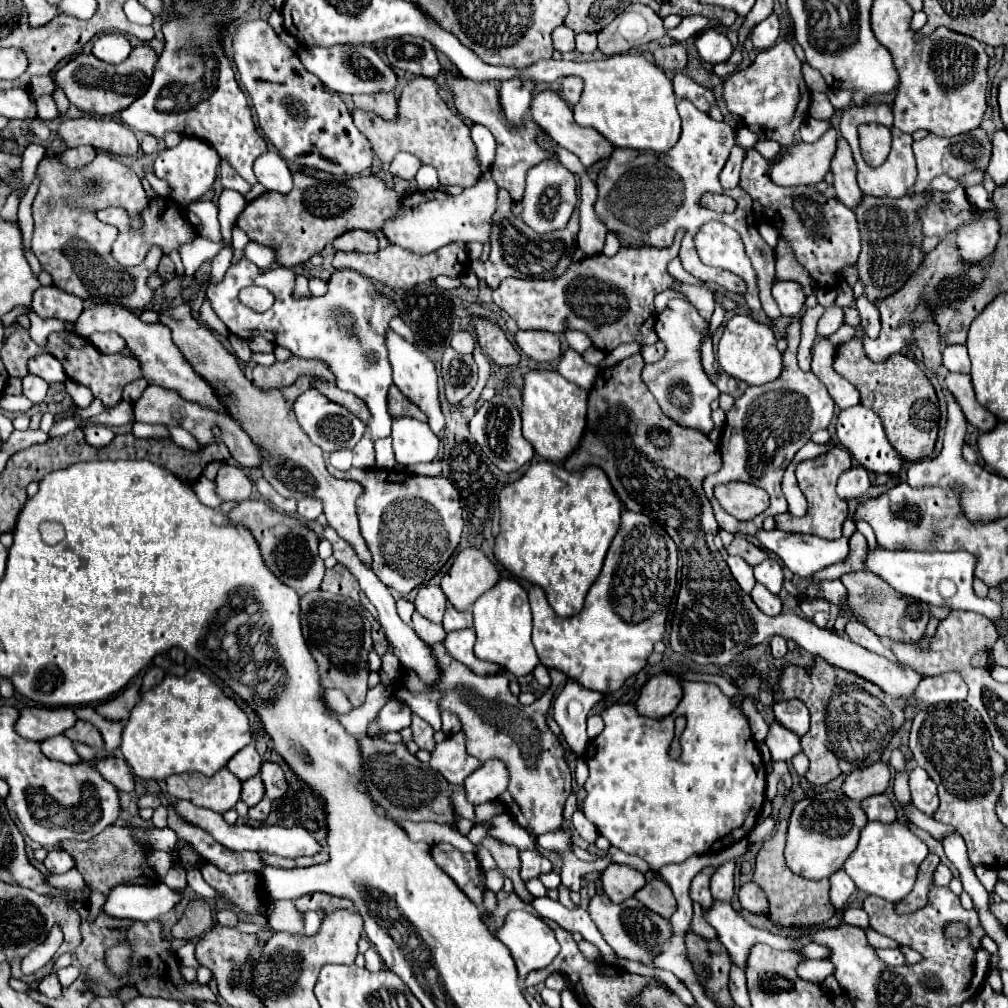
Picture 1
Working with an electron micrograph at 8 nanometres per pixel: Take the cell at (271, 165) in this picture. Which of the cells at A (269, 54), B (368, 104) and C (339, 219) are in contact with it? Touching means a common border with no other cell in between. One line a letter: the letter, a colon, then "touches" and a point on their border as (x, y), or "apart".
A: touches (280, 156)
B: apart
C: touches (284, 193)

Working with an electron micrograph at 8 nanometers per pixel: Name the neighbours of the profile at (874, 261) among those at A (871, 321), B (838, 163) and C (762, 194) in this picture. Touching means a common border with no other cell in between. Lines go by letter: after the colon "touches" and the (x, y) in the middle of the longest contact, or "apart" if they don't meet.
A: touches (868, 299)
B: touches (858, 203)
C: touches (859, 235)

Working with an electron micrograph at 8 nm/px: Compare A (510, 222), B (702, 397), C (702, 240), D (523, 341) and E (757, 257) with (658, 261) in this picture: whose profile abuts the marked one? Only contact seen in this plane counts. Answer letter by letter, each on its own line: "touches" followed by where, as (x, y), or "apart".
A: touches (535, 278)
B: touches (654, 327)
C: apart
D: touches (542, 330)
E: touches (648, 244)

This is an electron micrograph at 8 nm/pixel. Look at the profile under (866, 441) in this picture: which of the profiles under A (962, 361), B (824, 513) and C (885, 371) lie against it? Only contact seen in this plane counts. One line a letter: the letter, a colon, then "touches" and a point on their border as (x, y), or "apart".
A: apart
B: touches (848, 452)
C: touches (883, 429)

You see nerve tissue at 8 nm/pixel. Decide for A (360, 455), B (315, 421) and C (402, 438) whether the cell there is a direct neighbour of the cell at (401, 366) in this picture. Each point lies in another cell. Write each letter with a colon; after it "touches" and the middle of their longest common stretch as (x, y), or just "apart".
A: apart
B: apart
C: touches (431, 430)

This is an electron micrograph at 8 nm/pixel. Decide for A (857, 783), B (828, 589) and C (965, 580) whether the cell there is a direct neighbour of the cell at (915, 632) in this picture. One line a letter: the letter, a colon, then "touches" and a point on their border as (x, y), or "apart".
A: apart
B: touches (847, 592)
C: touches (895, 589)

